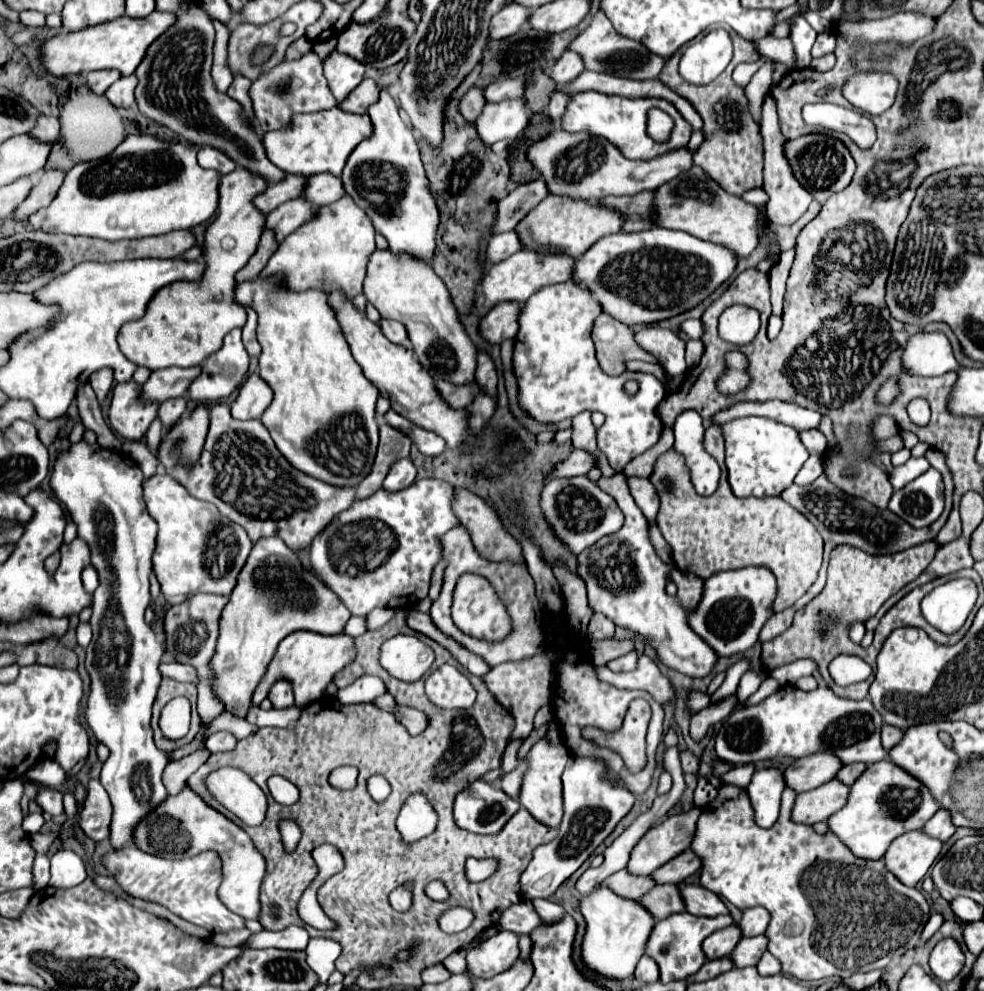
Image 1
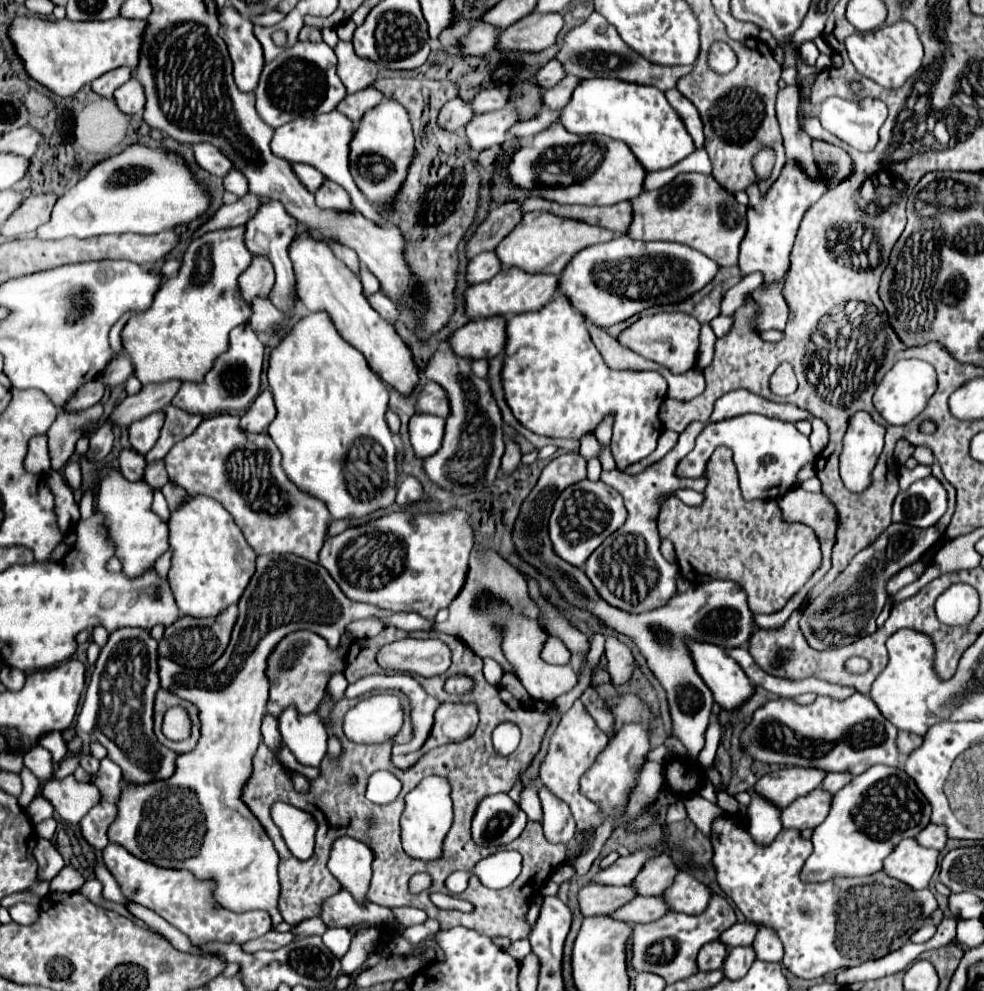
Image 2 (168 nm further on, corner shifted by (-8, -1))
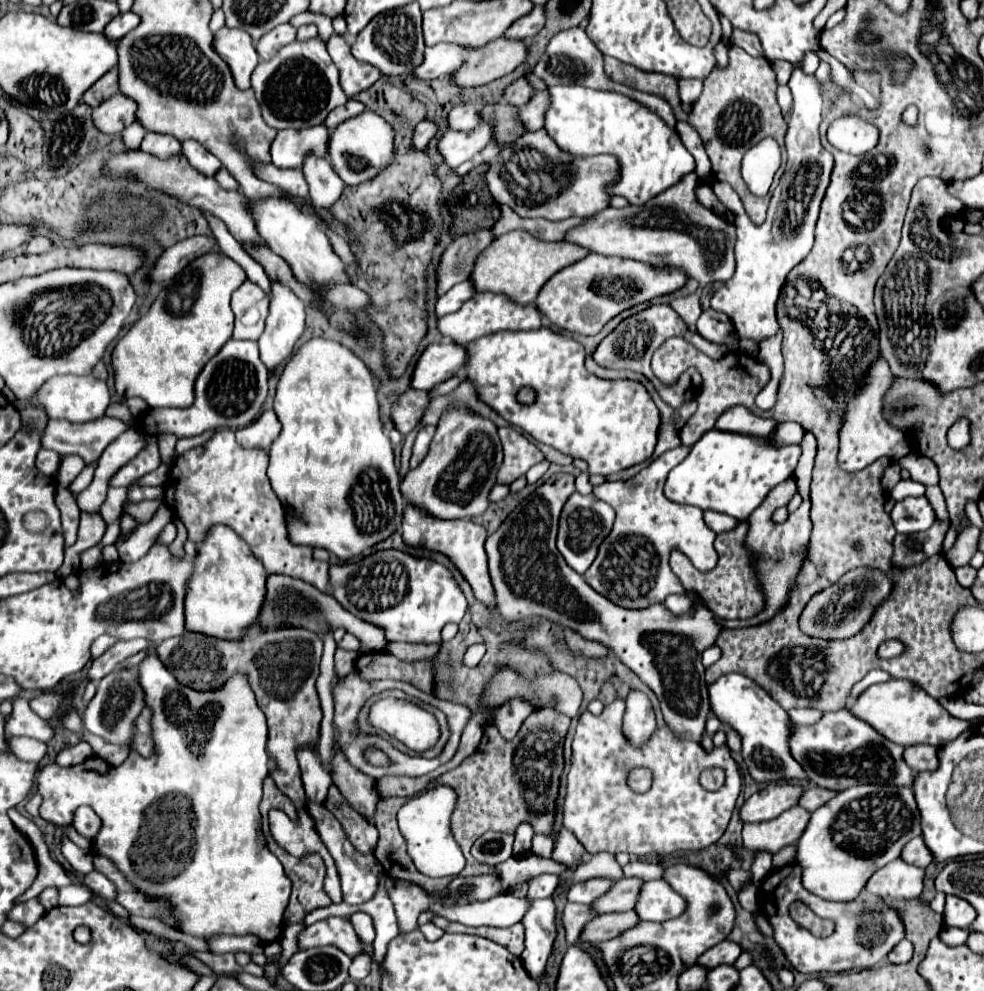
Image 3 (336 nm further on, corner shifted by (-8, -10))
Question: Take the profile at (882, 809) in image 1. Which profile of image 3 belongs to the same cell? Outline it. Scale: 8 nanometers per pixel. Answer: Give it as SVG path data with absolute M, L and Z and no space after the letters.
M858 784L848 790L838 792L832 800L812 812L802 838L796 844L794 862L802 868L802 884L812 894L832 900L832 902L852 902L858 898L860 890L866 886L868 878L888 862L896 860L906 842L920 836L920 812L912 790L880 784Z

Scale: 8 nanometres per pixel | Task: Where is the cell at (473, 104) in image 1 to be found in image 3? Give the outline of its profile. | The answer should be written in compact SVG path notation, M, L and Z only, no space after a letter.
M430 120L418 122L418 126L414 128L414 134L412 134L412 146L414 146L414 150L426 148L426 144L430 142L430 138L432 138L434 134L436 134L434 122L430 122Z

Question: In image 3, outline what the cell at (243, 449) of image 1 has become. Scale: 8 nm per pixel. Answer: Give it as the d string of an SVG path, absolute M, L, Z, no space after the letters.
M222 428L214 434L214 438L198 448L192 448L188 452L184 452L182 456L178 456L172 464L172 472L168 476L168 484L166 484L166 504L174 510L176 518L182 520L182 524L188 530L188 538L196 544L200 544L210 526L216 524L226 524L230 526L240 538L244 538L250 546L250 550L256 554L256 558L260 558L264 562L264 568L268 570L268 574L286 574L286 576L294 576L300 578L304 582L310 582L314 586L318 586L318 590L326 590L328 588L328 568L330 562L322 562L322 560L314 560L312 558L312 550L308 546L296 546L288 540L286 536L286 510L280 504L280 500L276 498L274 490L270 488L270 480L266 476L266 468L268 468L268 452L264 450L244 450L236 444L234 440L234 430L230 428Z

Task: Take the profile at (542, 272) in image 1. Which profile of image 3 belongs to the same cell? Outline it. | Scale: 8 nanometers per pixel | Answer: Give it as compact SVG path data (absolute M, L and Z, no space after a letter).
M492 292L474 294L468 302L464 302L464 306L458 312L448 314L438 320L440 334L448 336L458 346L466 346L482 336L496 334L502 330L538 330L540 326L542 326L542 318L534 306L520 306L508 300L506 296L492 294Z

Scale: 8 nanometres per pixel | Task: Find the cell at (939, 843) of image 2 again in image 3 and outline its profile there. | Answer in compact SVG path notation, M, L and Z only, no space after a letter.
M922 836L910 840L910 842L902 848L900 858L902 858L904 862L910 862L910 864L920 866L920 868L926 868L926 866L932 862L932 854L930 854L930 850L926 848Z

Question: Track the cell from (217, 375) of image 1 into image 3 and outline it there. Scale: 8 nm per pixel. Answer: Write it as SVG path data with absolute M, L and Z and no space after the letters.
M228 340L220 352L210 358L194 382L194 404L190 408L150 408L138 416L140 434L160 436L164 432L176 438L200 436L206 430L244 428L254 422L268 396L268 370L258 356L258 342Z

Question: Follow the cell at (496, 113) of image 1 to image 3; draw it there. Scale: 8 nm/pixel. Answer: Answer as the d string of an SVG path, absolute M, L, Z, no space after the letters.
M480 122L470 132L454 132L454 130L444 132L438 140L438 152L450 168L456 168L466 160L472 160L490 140L492 140L492 126Z

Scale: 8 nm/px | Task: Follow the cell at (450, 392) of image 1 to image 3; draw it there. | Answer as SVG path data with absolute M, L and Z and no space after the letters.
M406 390L394 404L390 410L390 420L394 422L394 428L400 434L408 434L414 430L414 426L420 422L424 408L428 406L430 398L428 392L420 392L420 390Z

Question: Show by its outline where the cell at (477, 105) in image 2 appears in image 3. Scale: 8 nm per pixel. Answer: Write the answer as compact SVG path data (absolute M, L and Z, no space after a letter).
M462 104L450 110L448 114L448 128L450 130L472 130L474 126L480 124L480 116L478 116L480 108L472 106L472 104Z

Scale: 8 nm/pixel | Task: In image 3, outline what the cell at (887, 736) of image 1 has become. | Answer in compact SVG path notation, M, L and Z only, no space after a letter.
M916 744L904 750L904 760L914 772L926 772L938 768L938 746Z

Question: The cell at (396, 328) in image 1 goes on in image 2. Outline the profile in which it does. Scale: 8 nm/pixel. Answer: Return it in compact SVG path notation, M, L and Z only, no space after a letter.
M380 291L374 293L372 297L368 297L368 301L370 301L370 305L380 313L380 317L386 319L388 323L394 325L394 323L400 319L400 311L396 309L396 303L394 303L392 299L388 299L386 295L382 295Z

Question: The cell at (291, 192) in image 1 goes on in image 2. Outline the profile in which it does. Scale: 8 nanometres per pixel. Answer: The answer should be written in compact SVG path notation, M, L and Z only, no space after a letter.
M248 193L246 197L234 201L234 203L224 203L218 213L198 231L198 235L212 231L212 229L220 229L220 227L234 227L234 225L244 225L246 221L250 221L250 217L254 217L254 213L258 211L258 205L266 203L268 199L262 199L254 193Z

